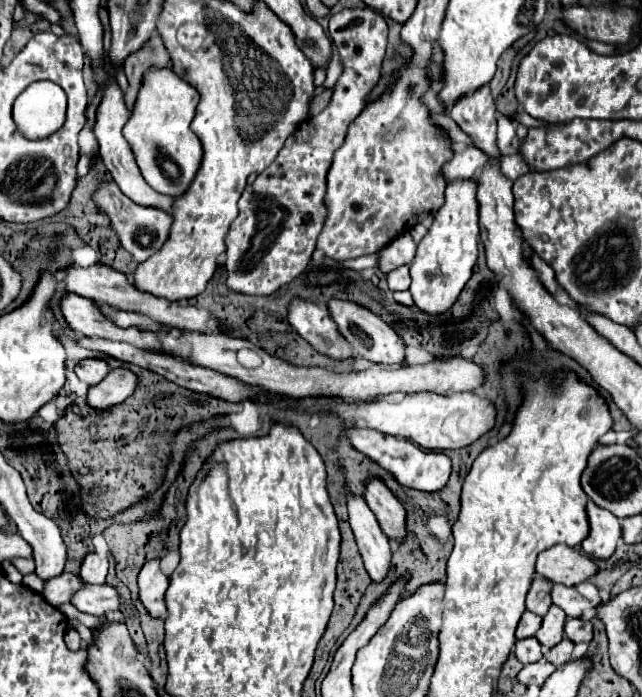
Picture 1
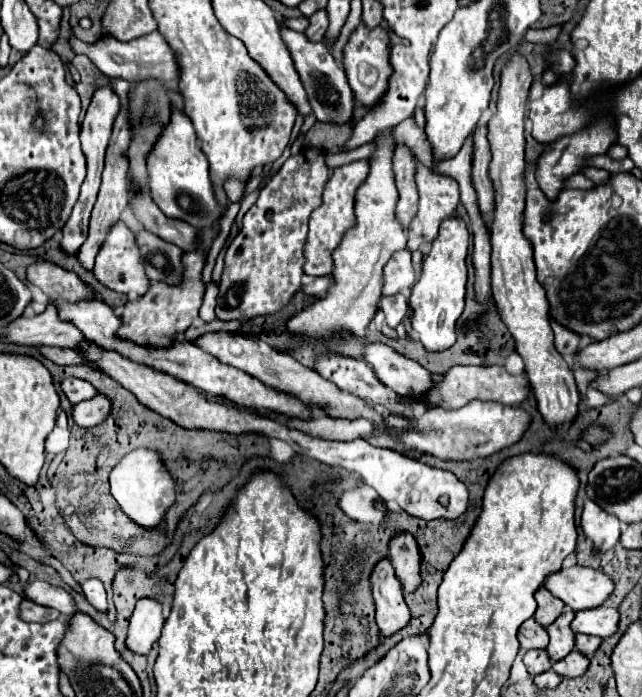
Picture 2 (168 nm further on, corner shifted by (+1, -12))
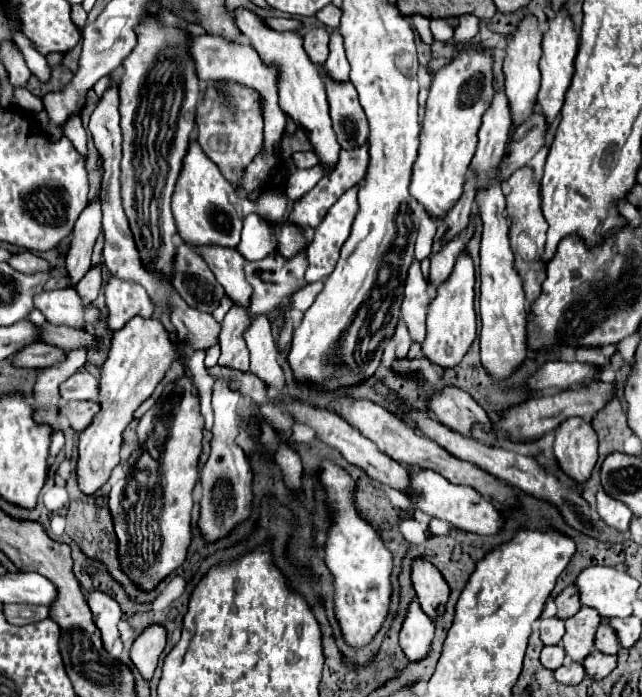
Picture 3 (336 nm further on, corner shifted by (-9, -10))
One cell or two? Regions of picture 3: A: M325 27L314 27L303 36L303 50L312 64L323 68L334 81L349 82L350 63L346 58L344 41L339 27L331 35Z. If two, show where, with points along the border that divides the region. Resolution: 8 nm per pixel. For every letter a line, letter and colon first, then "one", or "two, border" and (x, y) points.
A: two, border (329, 35), (328, 53), (322, 65), (323, 67)

